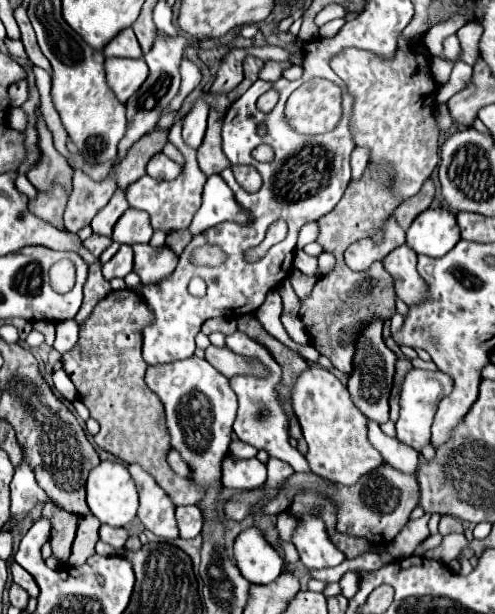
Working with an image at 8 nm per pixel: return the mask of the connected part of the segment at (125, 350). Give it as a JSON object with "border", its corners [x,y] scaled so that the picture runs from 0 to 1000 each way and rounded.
{"border":[[[265,471],[224,474],[160,533],[160,555],[127,581],[127,598],[156,630],[156,647],[204,692],[192,721],[253,754],[281,754],[362,826],[402,816],[410,803],[382,780],[354,777],[333,751],[345,725],[329,660],[289,621],[297,594],[285,581],[285,536],[293,523],[301,523],[301,500],[289,484]]]}

